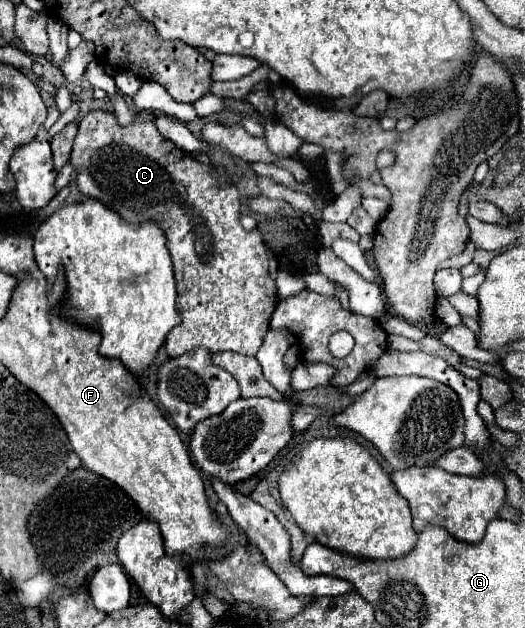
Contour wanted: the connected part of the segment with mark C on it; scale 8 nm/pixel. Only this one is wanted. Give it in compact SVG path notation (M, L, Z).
M92 110L80 124L74 140L70 164L76 172L76 186L84 196L96 198L106 206L114 206L126 222L154 220L162 226L168 238L168 250L174 262L178 312L182 322L174 326L166 338L166 350L178 358L194 348L208 348L210 352L230 350L244 356L254 356L270 328L270 316L276 308L276 270L278 260L262 242L258 230L246 232L240 224L240 194L236 186L218 186L212 170L176 148L156 128L156 116L150 112L136 112L136 122L120 126L112 112Z

